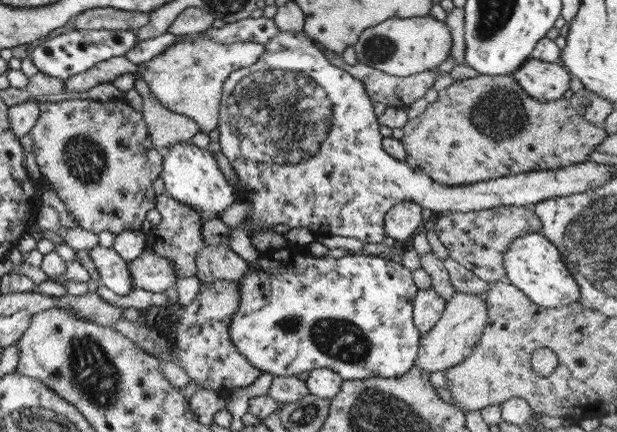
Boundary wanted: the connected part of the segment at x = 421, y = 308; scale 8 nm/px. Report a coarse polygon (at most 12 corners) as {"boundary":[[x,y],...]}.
{"boundary":[[418,289],[413,323],[422,335],[440,320],[447,300]]}

